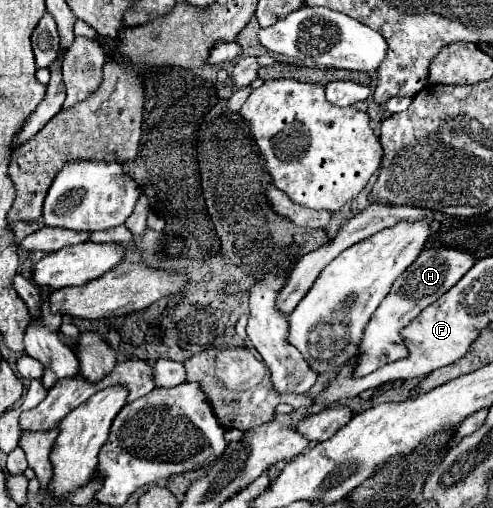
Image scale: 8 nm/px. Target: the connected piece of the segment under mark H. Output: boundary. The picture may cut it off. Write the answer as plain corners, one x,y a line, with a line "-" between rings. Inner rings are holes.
446,247
422,251
420,257
410,265
410,269
406,269
406,273
402,273
402,277
398,277
398,281
394,281
394,285
392,285
390,293
384,297
382,305
374,311
374,317
370,317
366,331
362,335
362,341
358,343
358,353
356,353
352,375
364,377
390,361
406,357
408,349
404,345
400,331
406,325
410,325
410,321
414,321
422,309
432,305
434,301
438,301
452,285
456,285
456,281
460,281
472,265
474,265
474,257
470,257
464,251
446,249

